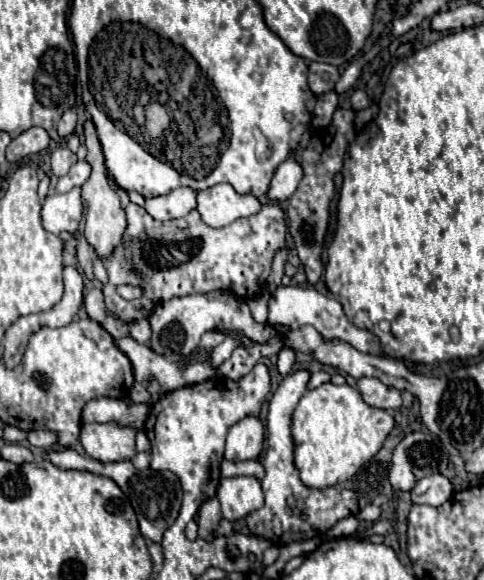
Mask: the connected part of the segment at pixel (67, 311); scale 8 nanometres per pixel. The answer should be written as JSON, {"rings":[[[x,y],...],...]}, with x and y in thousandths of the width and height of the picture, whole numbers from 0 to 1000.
{"rings":[[[138,459],[130,466],[130,490],[134,490],[134,507],[122,524],[114,524],[105,534],[93,534],[81,541],[60,541],[64,569],[76,569],[85,562],[126,566],[126,562],[138,562],[143,555],[151,555],[155,541],[163,538],[163,531],[171,524],[171,479],[151,459]]]}

